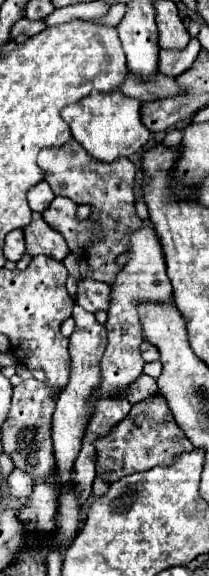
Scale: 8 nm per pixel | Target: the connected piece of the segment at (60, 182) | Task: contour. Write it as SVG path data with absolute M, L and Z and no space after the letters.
M73 138L61 148L43 148L37 156L37 164L45 172L45 182L51 186L55 196L67 196L75 204L91 206L89 220L97 224L101 238L95 240L83 252L83 258L89 266L85 278L113 286L117 272L123 268L117 264L117 258L129 246L129 228L137 228L137 224L141 224L139 216L135 214L135 196L133 196L135 166L123 156L109 164L101 160L91 160L91 156Z

